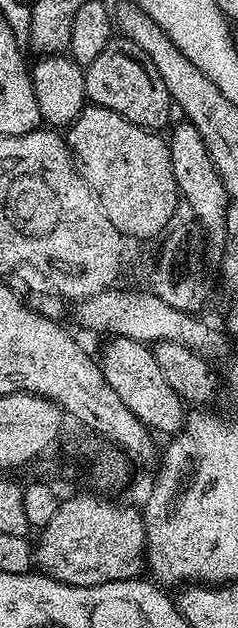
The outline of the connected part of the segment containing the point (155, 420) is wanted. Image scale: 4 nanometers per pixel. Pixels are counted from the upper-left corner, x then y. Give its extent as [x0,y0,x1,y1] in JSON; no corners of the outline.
[101,336,185,434]

